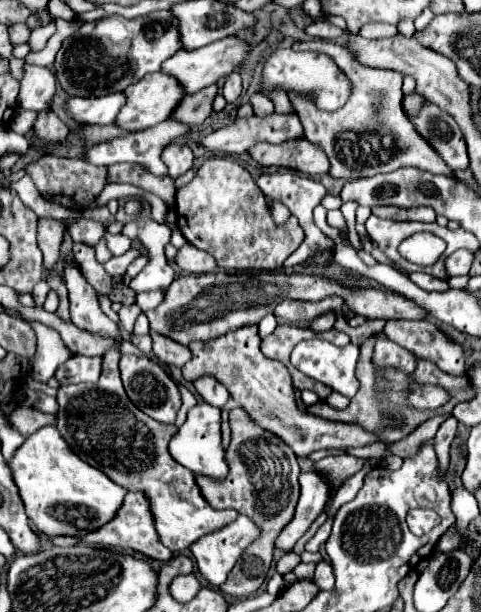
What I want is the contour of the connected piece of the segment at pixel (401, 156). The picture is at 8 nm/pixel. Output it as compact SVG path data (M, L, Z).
M310 40L310 42L296 42L294 50L316 50L326 52L336 58L338 66L346 72L348 78L354 82L354 90L350 100L344 108L336 112L320 112L312 100L291 92L288 94L298 116L302 118L306 138L324 150L330 160L328 174L334 178L356 180L366 176L340 176L340 174L380 174L380 172L394 172L398 168L414 166L420 170L428 170L434 174L452 174L452 170L414 134L414 126L410 126L408 116L402 112L402 74L384 68L372 68L358 62L356 52L336 42L326 40Z

